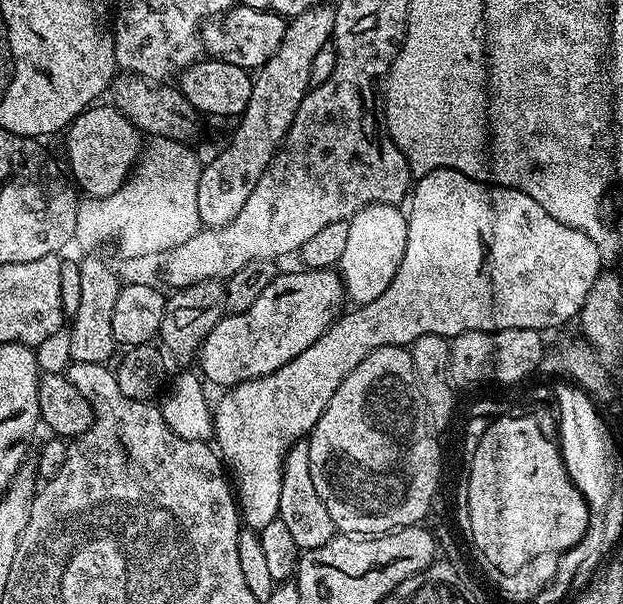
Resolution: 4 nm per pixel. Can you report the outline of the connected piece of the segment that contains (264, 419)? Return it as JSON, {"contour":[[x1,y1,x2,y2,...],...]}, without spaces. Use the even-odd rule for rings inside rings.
{"contour":[[440,168,439,170,431,170,426,176,416,177,407,197,408,204,407,250,403,250,403,262,399,262,399,270,395,274,391,286,387,286,387,290,383,290,383,294,379,294,379,298,375,298,375,302,354,307,352,309,354,312,346,311,338,316,333,325,314,344,307,346,307,350,303,350,303,354,291,358,291,362,287,362,270,376,232,385,226,391,229,393,212,409,212,439,217,440,216,451,222,461,231,469,231,480,235,485,235,499,239,505,239,515,244,527,259,530,263,526,267,526,267,522,278,519,279,494,283,490,281,467,285,461,287,450,292,444,304,441,308,437,315,426,315,422,319,422,327,402,331,402,331,394,335,394,335,390,339,390,343,378,347,378,347,374,351,374,351,370,355,370,355,366,359,366,359,362,363,362,363,358,367,358,367,354,371,354,377,348,386,348,387,346,411,346,416,340,423,338,423,334,439,334,446,338,452,338,464,332,498,332,499,330,515,330,516,328,536,328,538,330,557,328,560,324,567,323,572,316,574,319,580,313,588,291,591,290,597,276,603,271,603,257,599,246,595,246,595,242,587,234,583,234,583,230,563,226,563,222,551,218,551,214,547,214,547,210,543,210,543,206,539,206,539,202,535,202,535,198,531,198,528,194,523,194,514,188,503,188,500,184,476,180,459,170]]}

